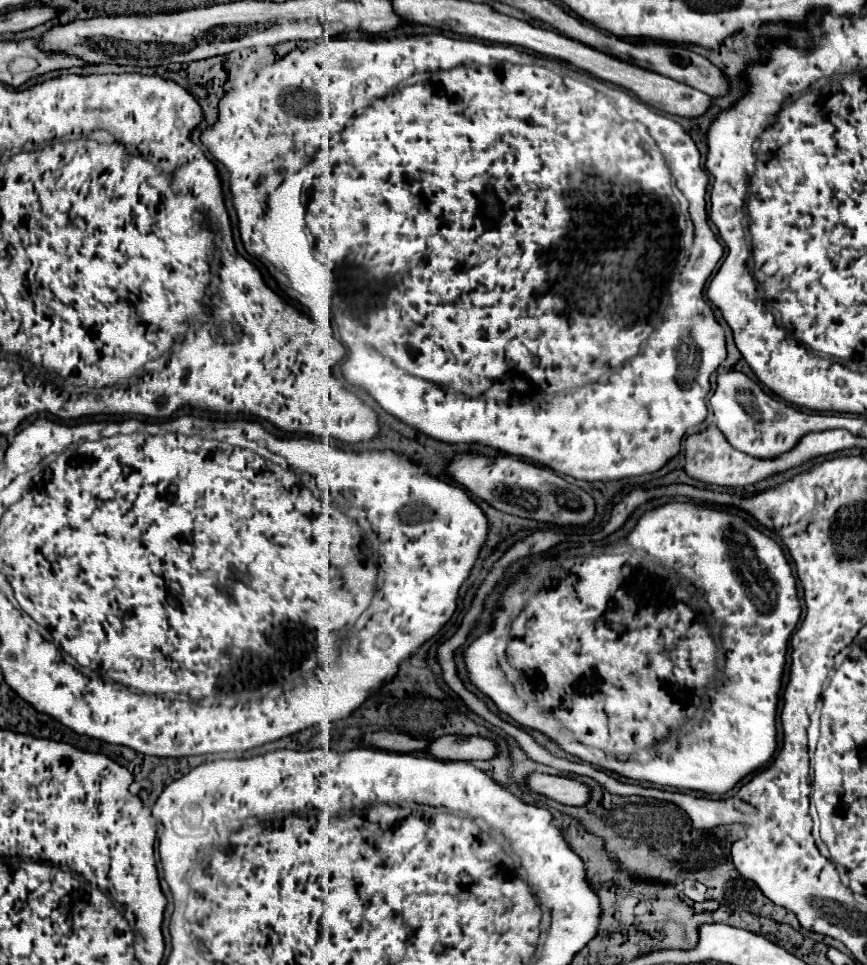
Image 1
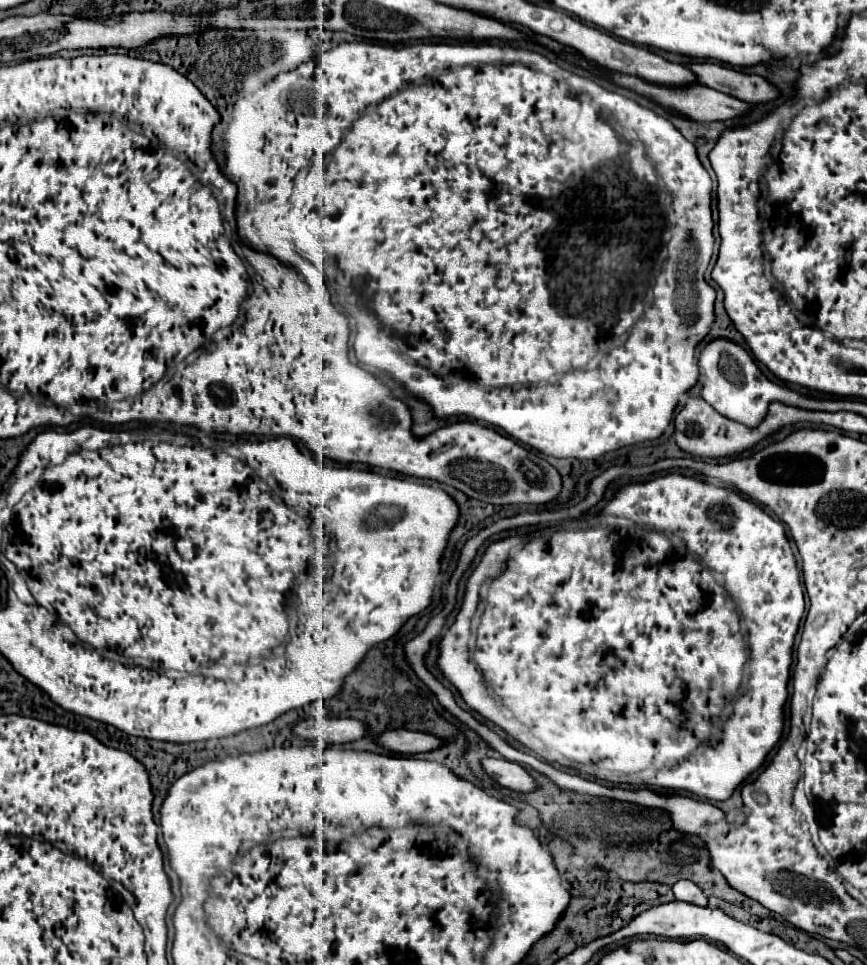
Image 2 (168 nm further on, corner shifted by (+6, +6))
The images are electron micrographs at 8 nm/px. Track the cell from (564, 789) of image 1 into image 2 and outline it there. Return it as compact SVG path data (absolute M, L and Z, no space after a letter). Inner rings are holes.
M482 759L482 769L496 779L502 787L514 789L514 791L534 791L536 783L534 779L518 765L506 759Z

